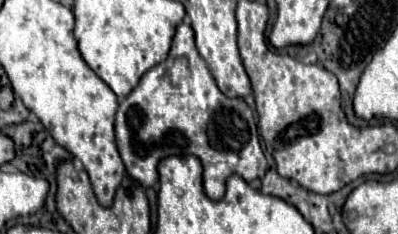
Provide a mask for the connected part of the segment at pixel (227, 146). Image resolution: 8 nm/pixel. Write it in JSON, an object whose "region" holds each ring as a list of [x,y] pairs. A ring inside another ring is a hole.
{"region":[[[188,19],[176,29],[176,35],[172,39],[172,49],[166,61],[148,69],[142,75],[140,83],[134,87],[134,91],[120,103],[116,111],[116,145],[128,175],[134,177],[142,187],[152,187],[158,181],[158,161],[170,155],[194,155],[202,161],[204,189],[210,199],[224,197],[226,179],[234,173],[238,173],[244,181],[262,179],[266,173],[266,157],[260,147],[252,109],[246,105],[244,99],[226,97],[218,89],[212,73],[208,71],[204,59],[200,57],[194,45],[194,31]]]}

